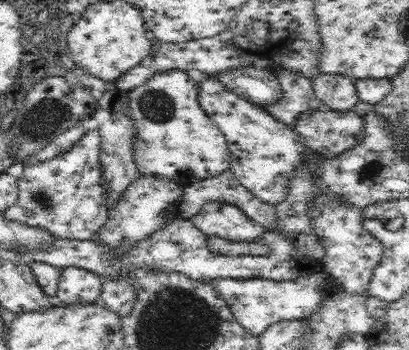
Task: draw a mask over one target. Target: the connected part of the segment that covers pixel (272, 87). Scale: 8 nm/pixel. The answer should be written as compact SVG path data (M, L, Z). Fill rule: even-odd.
M238 66L211 76L241 98L267 106L281 98L281 85L276 74L255 66Z

